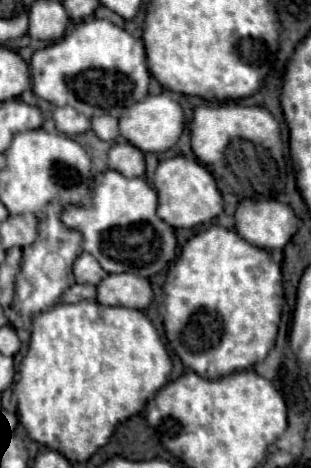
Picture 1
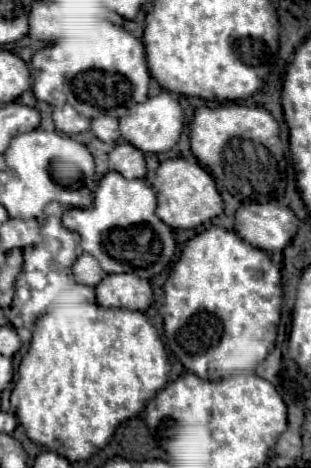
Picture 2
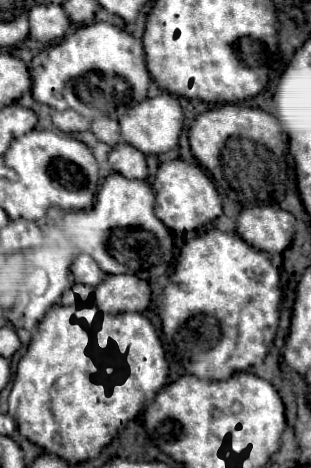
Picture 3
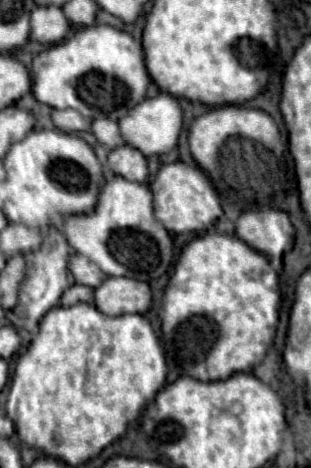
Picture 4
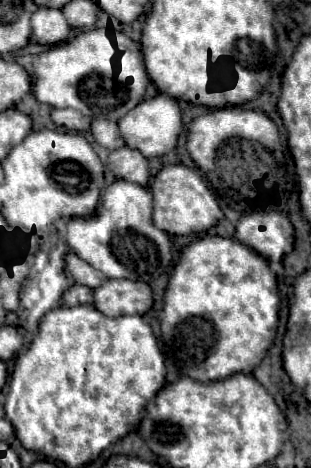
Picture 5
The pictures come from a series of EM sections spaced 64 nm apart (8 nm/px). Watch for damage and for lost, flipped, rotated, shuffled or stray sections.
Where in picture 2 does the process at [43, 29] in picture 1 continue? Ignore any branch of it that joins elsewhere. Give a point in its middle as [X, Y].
[48, 22]

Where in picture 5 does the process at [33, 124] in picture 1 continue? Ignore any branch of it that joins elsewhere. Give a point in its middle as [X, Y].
[2, 133]

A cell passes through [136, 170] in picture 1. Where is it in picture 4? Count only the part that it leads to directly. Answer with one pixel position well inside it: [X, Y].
[128, 162]

